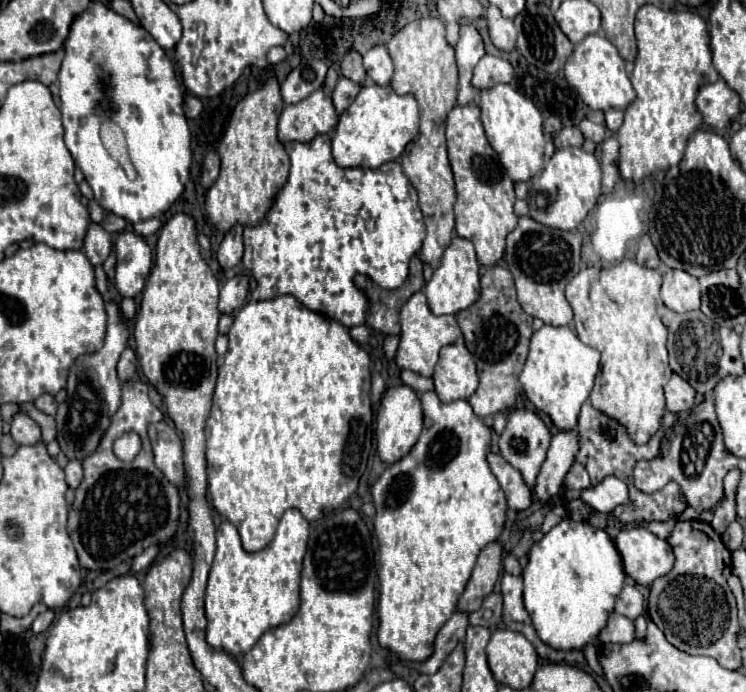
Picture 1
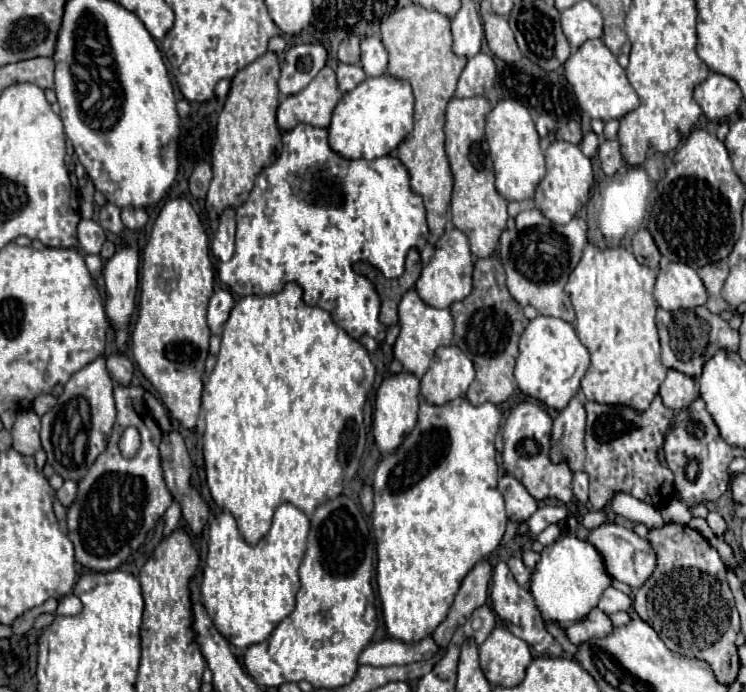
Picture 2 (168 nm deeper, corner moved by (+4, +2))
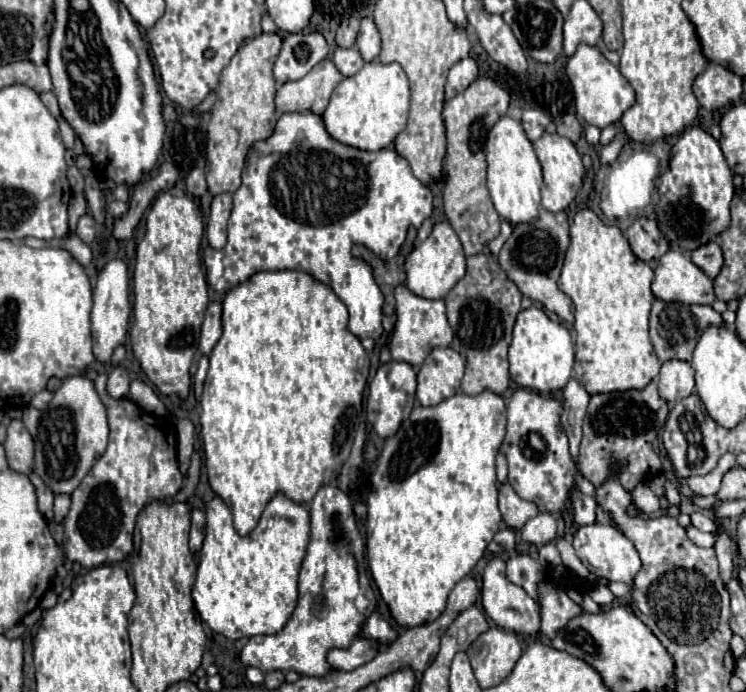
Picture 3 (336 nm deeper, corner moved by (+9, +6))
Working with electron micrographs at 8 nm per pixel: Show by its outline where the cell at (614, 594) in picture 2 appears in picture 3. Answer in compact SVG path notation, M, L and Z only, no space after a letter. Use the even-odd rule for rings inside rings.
M596 584L592 590L590 590L590 596L596 604L600 606L612 606L614 602L614 594L610 592L610 588L606 584Z

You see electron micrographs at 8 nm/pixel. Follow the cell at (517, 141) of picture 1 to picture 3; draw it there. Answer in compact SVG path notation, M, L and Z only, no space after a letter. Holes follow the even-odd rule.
M504 116L490 130L486 139L486 161L488 164L488 190L492 204L500 218L514 224L530 224L538 218L540 212L540 186L542 186L542 168L534 154L532 142L522 132L522 124Z

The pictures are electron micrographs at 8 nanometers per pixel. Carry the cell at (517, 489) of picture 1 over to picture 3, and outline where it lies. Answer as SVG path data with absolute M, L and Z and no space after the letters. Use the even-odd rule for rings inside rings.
M504 484L500 486L500 498L498 498L498 504L500 504L500 512L502 512L502 518L504 522L514 528L514 530L520 530L530 518L534 518L538 514L538 506L534 502L526 502L522 500L510 484Z

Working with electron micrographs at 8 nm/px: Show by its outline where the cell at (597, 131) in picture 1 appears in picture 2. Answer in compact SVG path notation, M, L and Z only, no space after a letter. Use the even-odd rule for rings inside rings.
M591 130L591 132L587 132L587 134L583 136L583 140L581 140L581 150L583 150L583 154L591 158L591 156L597 152L597 146L599 146L597 134L595 134L593 130Z

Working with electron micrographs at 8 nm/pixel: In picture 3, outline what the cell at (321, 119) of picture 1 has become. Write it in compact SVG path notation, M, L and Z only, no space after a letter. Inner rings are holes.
M332 60L318 62L304 78L286 82L276 92L276 112L318 112L322 114L328 106L332 90L342 82L340 70Z

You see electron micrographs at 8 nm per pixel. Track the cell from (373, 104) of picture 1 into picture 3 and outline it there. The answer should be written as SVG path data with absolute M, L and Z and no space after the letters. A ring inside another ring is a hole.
M366 62L364 68L344 78L332 92L330 104L322 118L330 136L338 142L360 148L360 150L382 150L394 142L394 138L406 128L408 120L410 88L408 78L400 64Z

